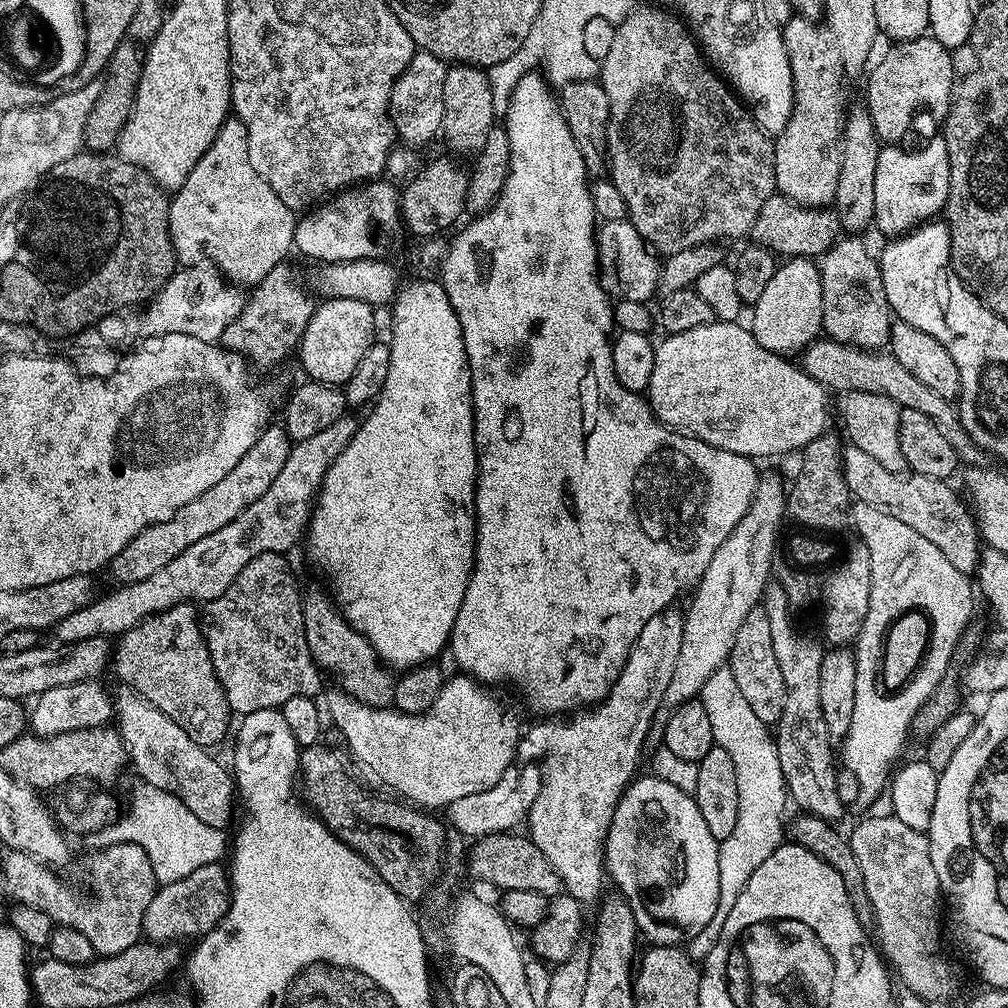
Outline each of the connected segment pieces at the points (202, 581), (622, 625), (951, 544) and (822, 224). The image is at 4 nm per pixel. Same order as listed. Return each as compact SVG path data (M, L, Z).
M351 415L340 416L338 422L334 422L334 426L330 426L318 434L313 434L311 438L295 441L286 458L286 466L282 466L278 478L274 478L274 482L270 485L270 490L266 490L266 494L262 494L262 498L258 498L258 502L254 502L254 506L246 506L246 510L242 510L242 514L238 514L238 518L234 518L234 522L226 522L226 526L222 526L222 530L214 530L214 534L206 534L206 538L198 538L198 542L194 542L194 546L189 546L188 549L182 550L182 554L178 554L178 558L166 562L166 566L162 566L162 570L158 570L158 574L150 574L150 578L142 578L142 582L117 587L115 589L117 592L112 592L109 596L102 597L101 600L100 597L93 599L92 603L87 604L82 610L62 618L62 622L54 629L54 635L60 639L57 641L61 645L67 646L76 640L85 640L95 636L119 638L125 632L129 632L138 622L145 620L147 616L165 612L167 608L173 608L179 604L207 602L218 598L218 594L223 594L226 591L226 586L230 586L230 582L234 582L234 578L238 578L238 574L242 574L245 566L254 558L258 558L260 554L291 553L291 548L299 540L301 543L302 537L305 535L308 520L312 516L312 506L316 502L316 494L320 490L320 483L323 482L328 467L332 465L334 458L338 458L338 454L342 454L342 450L350 442L350 438L354 438L358 420L357 417L354 418Z
M526 75L514 86L508 98L508 111L502 116L502 127L510 140L506 182L492 207L469 219L472 221L453 238L452 244L450 240L444 259L438 265L438 280L444 285L444 293L450 298L450 306L458 314L462 326L468 373L472 379L472 425L476 435L476 557L466 586L466 598L462 598L458 618L454 618L450 653L461 673L485 686L513 684L534 711L556 718L603 700L620 677L638 634L642 634L642 626L659 612L673 607L684 591L687 593L700 583L706 566L710 566L710 558L714 558L714 550L718 550L718 546L730 538L734 526L742 522L756 493L758 475L755 459L715 448L685 432L667 428L657 420L641 393L626 390L626 386L618 382L612 361L614 304L598 275L594 235L598 217L588 180L589 165L566 126L548 80L538 75Z
M851 446L843 449L842 463L848 491L859 503L873 504L875 508L881 508L886 514L906 522L910 530L918 530L922 538L934 542L934 546L942 550L943 556L954 565L954 570L972 574L979 569L982 539L978 523L965 497L960 497L948 480L930 478L917 472L891 472L875 458L870 458L866 450Z
M774 194L766 198L762 210L758 210L750 236L755 243L770 249L780 258L820 258L836 243L841 232L840 215L831 207L807 208L795 204L790 198Z

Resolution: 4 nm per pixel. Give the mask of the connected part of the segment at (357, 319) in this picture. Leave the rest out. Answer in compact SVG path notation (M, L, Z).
M358 298L325 299L317 303L316 312L310 318L298 345L300 364L308 380L337 386L348 381L350 374L354 374L354 366L358 366L358 361L366 351L366 346L377 339L376 316L372 312L375 312L373 305L358 302Z

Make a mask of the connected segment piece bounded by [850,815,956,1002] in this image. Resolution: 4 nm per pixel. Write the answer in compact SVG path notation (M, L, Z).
M894 815L890 817L872 817L868 816L867 818L864 818L864 821L861 822L860 825L857 826L856 829L853 830L852 836L850 832L850 843L852 846L852 849L854 850L854 858L858 858L858 866L862 866L862 878L864 881L866 881L866 894L870 894L870 902L872 903L872 906L874 908L874 918L876 919L876 927L874 929L875 935L880 935L880 940L878 939L878 948L879 951L882 953L883 959L887 961L889 965L894 969L896 967L895 975L898 977L900 975L900 980L905 985L903 986L907 991L912 992L915 996L921 996L926 1001L933 1002L933 1001L951 1001L951 996L955 994L956 992L956 976L954 973L952 973L952 968L950 965L947 964L946 961L944 961L944 952L942 949L940 949L940 904L942 908L942 893L940 891L940 883L938 882L938 874L934 874L934 862L930 862L930 846L928 845L928 838L925 833L919 832L918 830L910 830L910 826L906 826L906 822L898 822L898 818Z

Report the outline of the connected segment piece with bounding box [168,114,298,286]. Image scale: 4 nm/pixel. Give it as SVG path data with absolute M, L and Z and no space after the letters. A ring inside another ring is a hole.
M235 114L229 115L222 122L210 150L198 158L198 166L190 170L186 182L175 189L168 205L168 225L170 238L174 246L174 254L181 265L209 264L219 268L224 279L237 285L255 286L274 270L274 266L285 263L289 259L296 239L297 213L270 190L270 186L250 166L250 150L246 126Z

